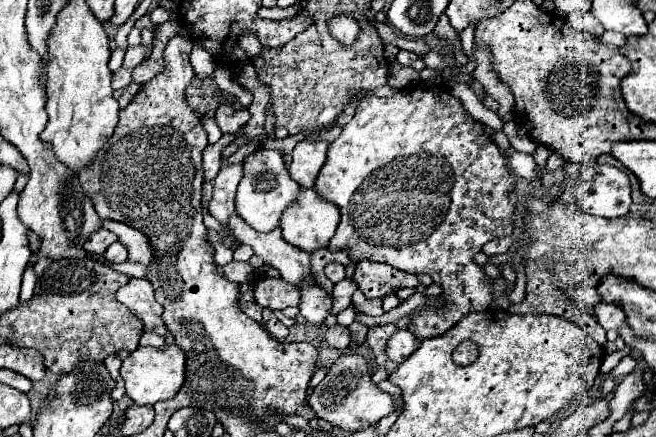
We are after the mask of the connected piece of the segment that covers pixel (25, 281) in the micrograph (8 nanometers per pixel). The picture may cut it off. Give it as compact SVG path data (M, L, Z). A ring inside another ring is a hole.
M28 263L24 270L20 292L20 302L27 302L27 300L31 299L34 295L37 278L32 267L33 266Z

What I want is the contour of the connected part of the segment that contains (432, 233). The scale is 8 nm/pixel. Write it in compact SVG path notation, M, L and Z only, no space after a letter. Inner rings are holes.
M415 84L391 98L369 94L359 100L353 120L345 124L341 136L329 144L327 160L313 188L321 198L341 210L341 222L329 244L331 252L347 250L353 262L373 260L411 274L425 272L441 284L447 304L419 310L419 316L409 324L415 336L435 338L451 330L463 316L485 312L491 306L491 278L485 276L473 258L485 242L513 232L515 214L509 198L513 184L515 178L509 176L505 158L485 126L473 120L445 86L441 90L441 86Z

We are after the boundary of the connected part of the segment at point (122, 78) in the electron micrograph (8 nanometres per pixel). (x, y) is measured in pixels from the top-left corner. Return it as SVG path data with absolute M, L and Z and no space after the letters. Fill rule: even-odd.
M121 66L121 68L113 74L113 82L111 82L111 86L113 86L113 90L119 90L119 88L129 86L131 82L133 82L133 70L127 68L127 66Z

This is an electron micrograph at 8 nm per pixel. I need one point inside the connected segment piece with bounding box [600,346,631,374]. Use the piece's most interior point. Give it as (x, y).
(608, 362)

